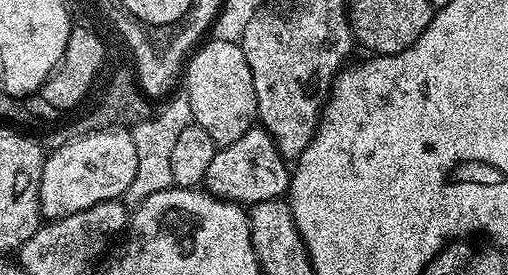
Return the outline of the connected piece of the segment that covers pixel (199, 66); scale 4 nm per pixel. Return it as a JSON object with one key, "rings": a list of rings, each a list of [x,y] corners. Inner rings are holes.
{"rings":[[[211,39],[202,42],[190,54],[194,55],[187,59],[183,71],[183,93],[187,101],[191,101],[193,123],[205,129],[217,147],[226,147],[231,145],[231,141],[239,141],[239,137],[255,125],[255,81],[251,81],[251,69],[247,66],[247,57],[243,57],[240,42]]]}

